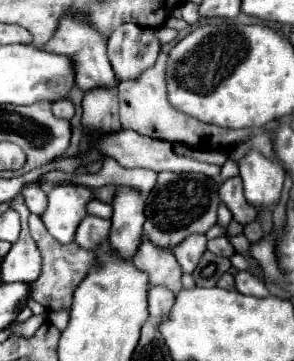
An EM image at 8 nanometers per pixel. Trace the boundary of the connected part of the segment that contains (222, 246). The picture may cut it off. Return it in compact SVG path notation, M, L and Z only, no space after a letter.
M220 236L220 238L214 238L214 240L208 240L208 250L212 254L216 254L216 256L224 256L226 254L226 258L230 258L234 254L234 248L232 248L228 236Z

